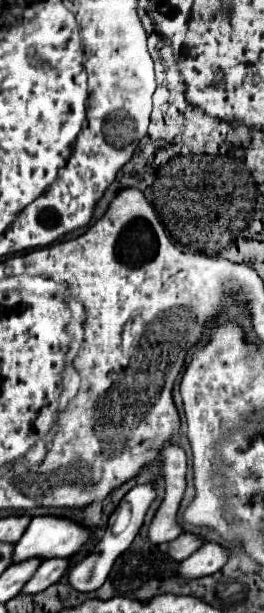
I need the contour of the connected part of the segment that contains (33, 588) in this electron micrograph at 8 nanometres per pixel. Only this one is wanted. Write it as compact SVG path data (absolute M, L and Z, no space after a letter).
M49 559L43 561L43 565L39 565L37 573L23 585L21 593L23 595L35 595L45 591L49 585L57 583L61 579L61 575L65 573L65 569L69 567L69 559Z

